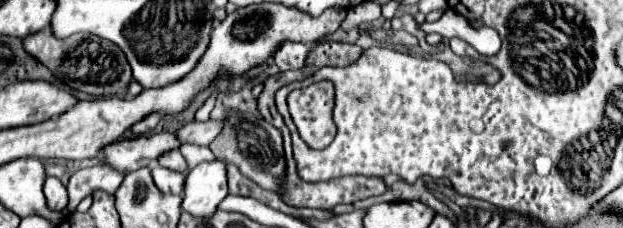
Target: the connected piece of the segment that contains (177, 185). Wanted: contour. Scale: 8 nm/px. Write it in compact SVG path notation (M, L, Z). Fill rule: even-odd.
M153 166L151 176L161 192L165 192L165 194L181 194L183 192L183 184L185 184L183 174L167 170L163 166Z

